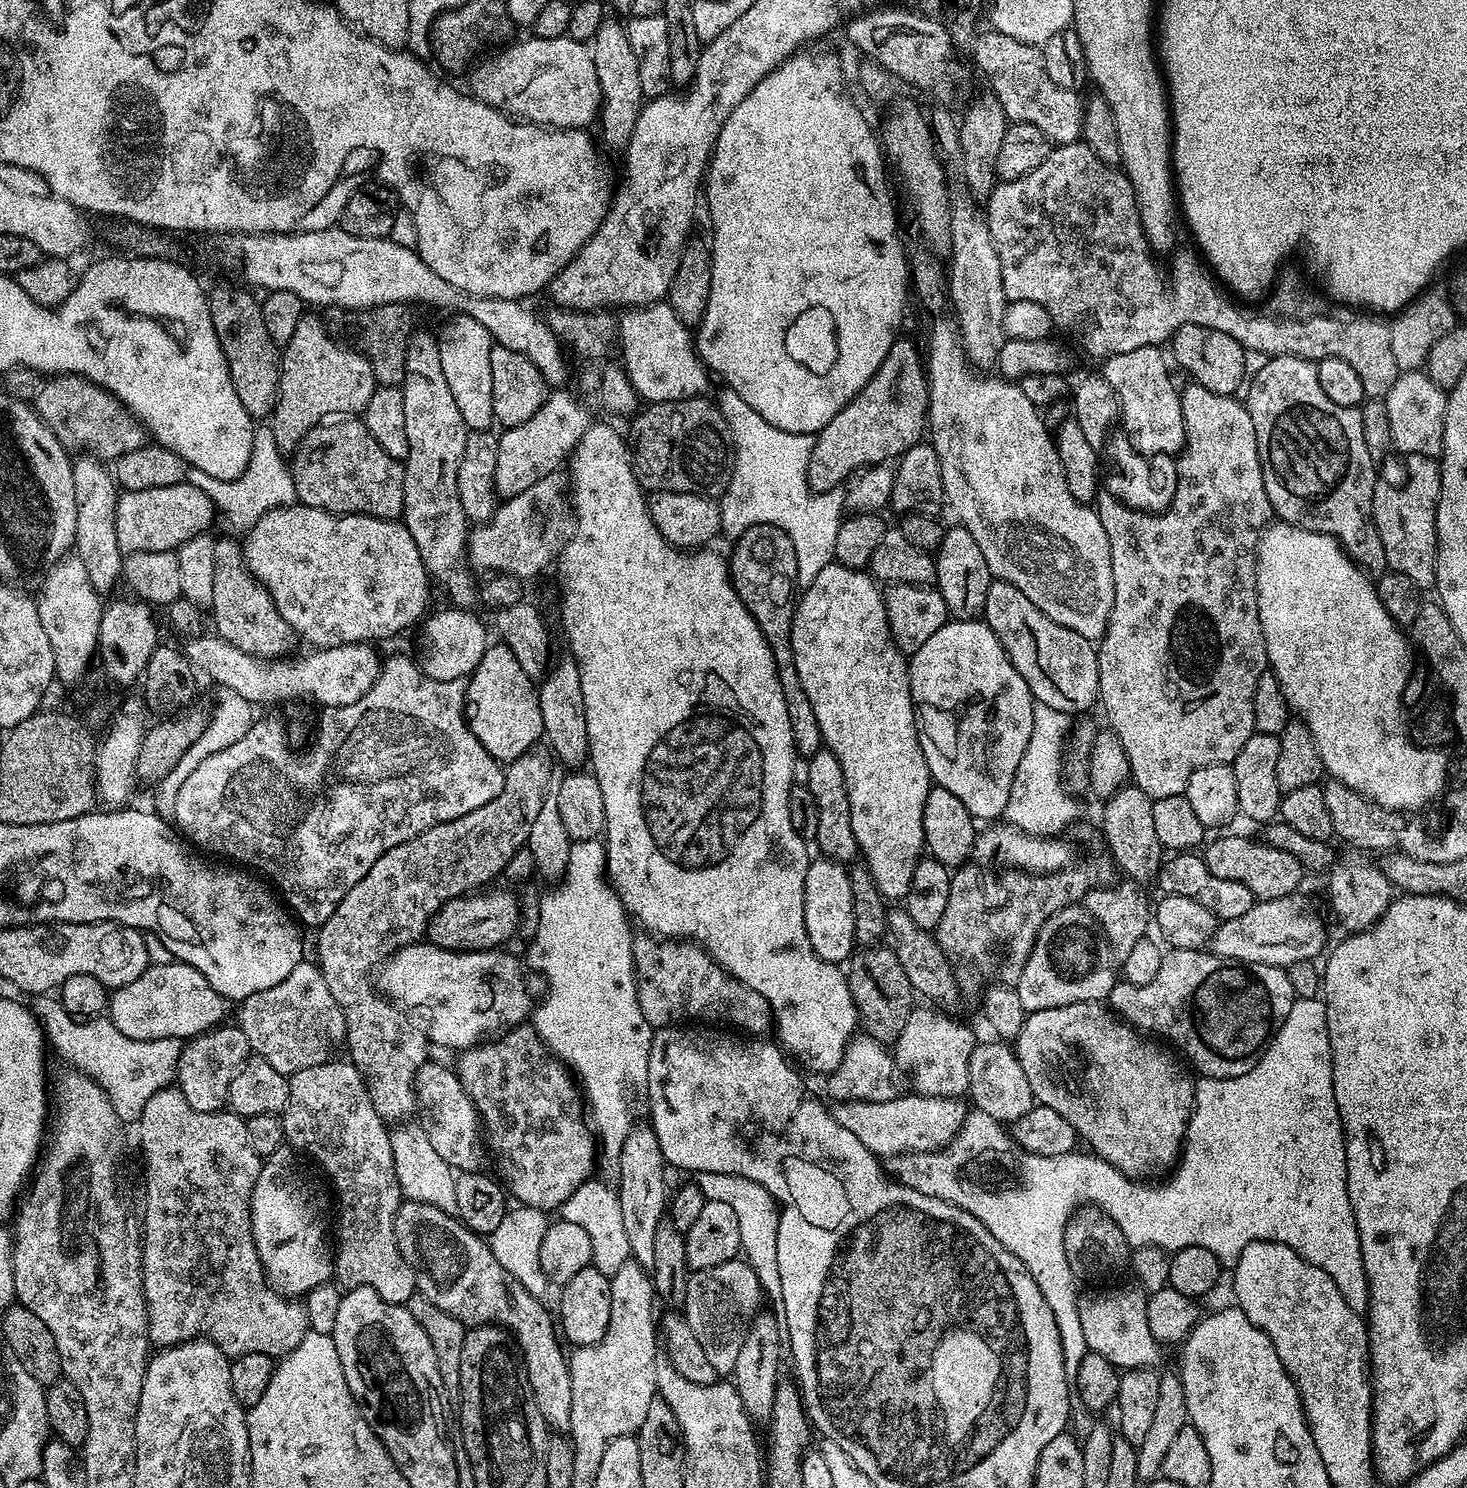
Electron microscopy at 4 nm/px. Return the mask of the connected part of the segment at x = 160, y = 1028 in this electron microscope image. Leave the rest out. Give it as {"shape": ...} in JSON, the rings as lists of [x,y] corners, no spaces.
{"shape":[[[168,962],[172,964],[149,963],[148,969],[134,982],[126,982],[126,986],[115,989],[108,997],[106,1015],[108,1019],[126,1034],[126,1038],[135,1040],[157,1040],[158,1038],[175,1038],[181,1042],[187,1041],[193,1036],[200,1036],[203,1032],[211,1032],[213,1028],[221,1023],[224,1016],[226,1001],[223,996],[206,982],[206,978],[194,966],[183,962]]]}

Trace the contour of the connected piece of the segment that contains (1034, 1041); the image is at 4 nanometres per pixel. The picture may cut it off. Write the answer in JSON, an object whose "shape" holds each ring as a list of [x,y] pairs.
{"shape":[[[1078,1002],[1027,1013],[1014,1051],[1036,1104],[1058,1110],[1074,1126],[1077,1137],[1110,1166],[1126,1176],[1148,1178],[1151,1172],[1171,1169],[1180,1159],[1196,1093],[1193,1077],[1184,1073],[1185,1065],[1167,1047],[1159,1048],[1155,1043],[1159,1044],[1155,1039],[1141,1038],[1137,1029],[1113,1015],[1103,1003]]]}

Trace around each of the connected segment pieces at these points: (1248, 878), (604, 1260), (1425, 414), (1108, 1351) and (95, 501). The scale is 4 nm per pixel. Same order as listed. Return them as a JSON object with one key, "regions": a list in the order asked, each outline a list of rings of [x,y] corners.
{"regions":[[[[1220,836],[1217,840],[1211,840],[1207,841],[1202,852],[1206,870],[1210,870],[1214,878],[1242,882],[1242,886],[1246,886],[1246,890],[1250,890],[1257,901],[1293,895],[1306,876],[1306,869],[1298,858],[1267,842],[1255,844],[1248,836]]],[[[590,1178],[578,1190],[574,1190],[564,1204],[560,1205],[559,1215],[566,1222],[575,1222],[586,1230],[590,1238],[590,1250],[592,1251],[591,1267],[597,1268],[604,1276],[611,1277],[618,1274],[618,1270],[624,1264],[629,1263],[632,1251],[630,1250],[630,1238],[626,1238],[626,1229],[622,1222],[622,1202],[618,1198],[616,1188],[603,1179]]],[[[1427,371],[1401,372],[1384,401],[1390,422],[1391,447],[1405,457],[1414,454],[1439,457],[1444,449],[1444,419],[1448,405],[1445,389],[1437,386]]],[[[1104,1286],[1101,1292],[1084,1292],[1079,1293],[1076,1301],[1076,1309],[1078,1310],[1078,1322],[1082,1322],[1082,1335],[1086,1338],[1086,1346],[1090,1352],[1097,1352],[1102,1354],[1102,1358],[1106,1358],[1115,1368],[1127,1370],[1130,1368],[1145,1367],[1146,1360],[1144,1360],[1144,1340],[1146,1341],[1146,1329],[1144,1326],[1144,1306],[1146,1303],[1146,1293],[1143,1288],[1139,1286],[1131,1286],[1132,1288],[1108,1288],[1112,1286]]],[[[84,454],[72,460],[76,503],[74,555],[82,558],[82,566],[86,566],[86,574],[94,590],[101,594],[107,594],[116,583],[121,583],[125,557],[125,553],[121,552],[118,546],[118,536],[114,534],[118,485],[113,473],[104,468],[107,467],[91,454]]]]}

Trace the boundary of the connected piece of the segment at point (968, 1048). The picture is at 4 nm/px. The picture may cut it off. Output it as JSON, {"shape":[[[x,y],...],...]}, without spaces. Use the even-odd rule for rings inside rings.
{"shape":[[[924,1006],[928,1008],[913,1007],[912,1013],[906,1019],[901,1036],[895,1040],[894,1055],[896,1063],[912,1079],[912,1084],[921,1096],[955,1096],[963,1097],[968,1090],[970,1082],[970,1054],[974,1054],[978,1037],[964,1024],[959,1024],[952,1016],[947,1016],[947,1011],[936,1006]]]}

